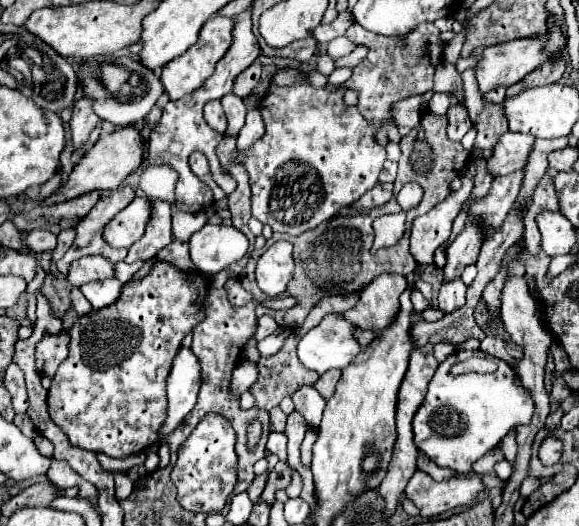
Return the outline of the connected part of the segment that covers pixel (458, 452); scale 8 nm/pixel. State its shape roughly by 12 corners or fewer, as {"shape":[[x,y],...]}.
{"shape":[[439,364],[413,416],[415,446],[437,466],[469,474],[533,400],[495,374],[451,376]]}

